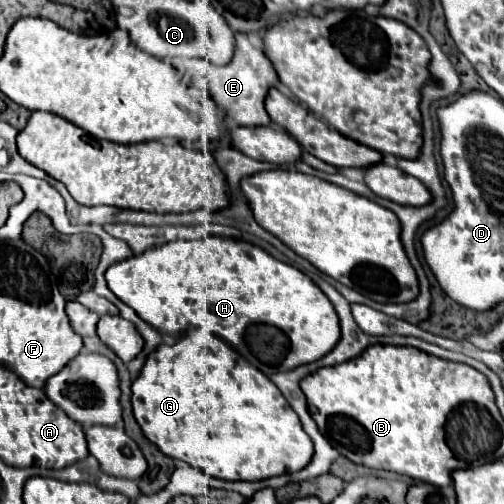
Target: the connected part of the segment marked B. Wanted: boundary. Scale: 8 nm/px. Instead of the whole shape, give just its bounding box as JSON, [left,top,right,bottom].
[301,345,501,487]

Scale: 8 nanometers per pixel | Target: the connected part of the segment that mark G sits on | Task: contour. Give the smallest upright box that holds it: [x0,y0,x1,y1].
[131,329,313,481]

